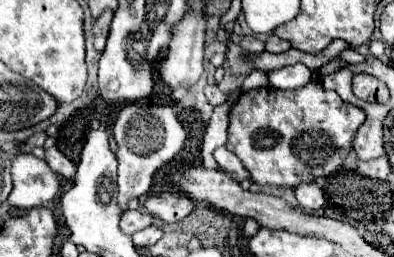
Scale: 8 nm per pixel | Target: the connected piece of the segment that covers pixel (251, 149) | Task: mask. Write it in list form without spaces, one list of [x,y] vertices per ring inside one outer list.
[[[310,82],[296,90],[248,90],[240,94],[240,100],[230,110],[226,148],[242,160],[256,184],[298,186],[302,182],[316,182],[318,178],[330,176],[338,172],[338,168],[342,168],[350,152],[350,140],[364,118],[366,116],[360,108],[346,104],[338,94],[324,90],[316,82]]]

